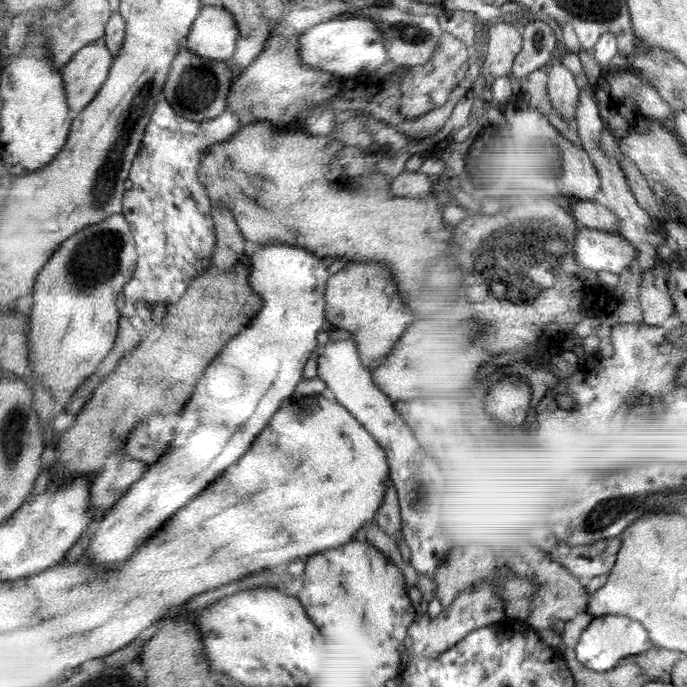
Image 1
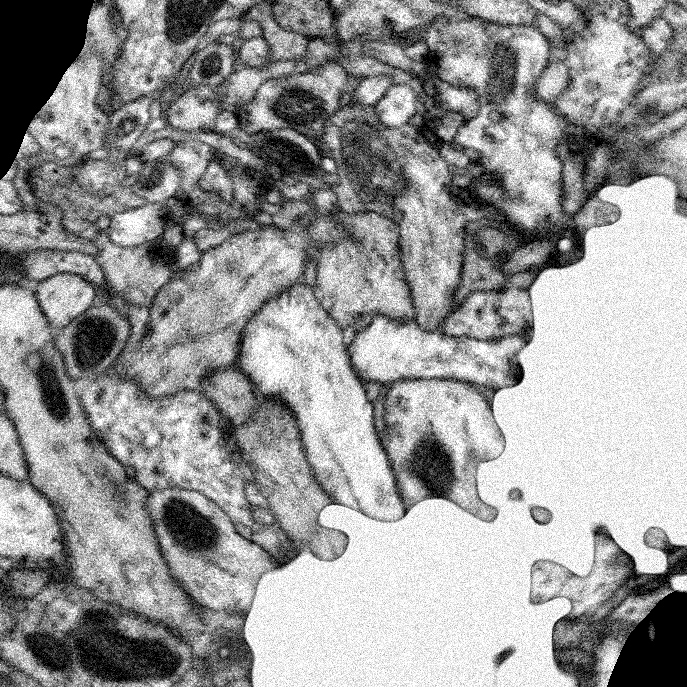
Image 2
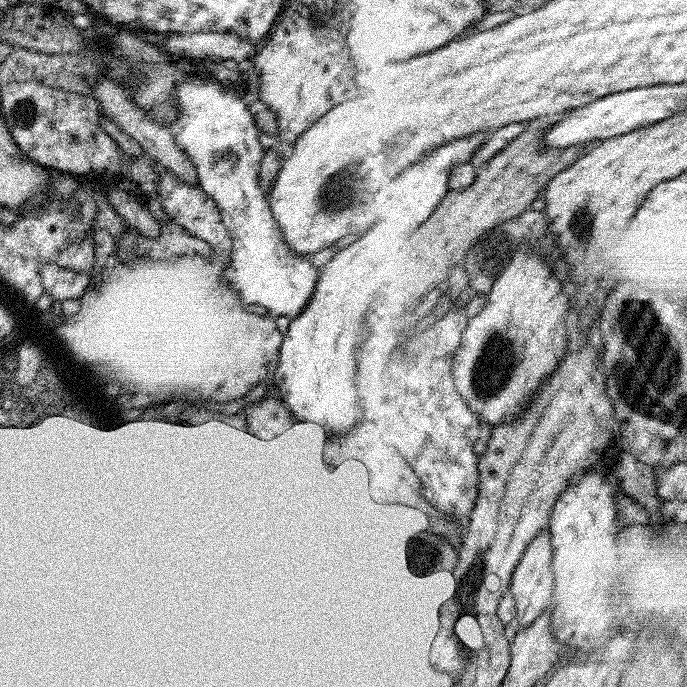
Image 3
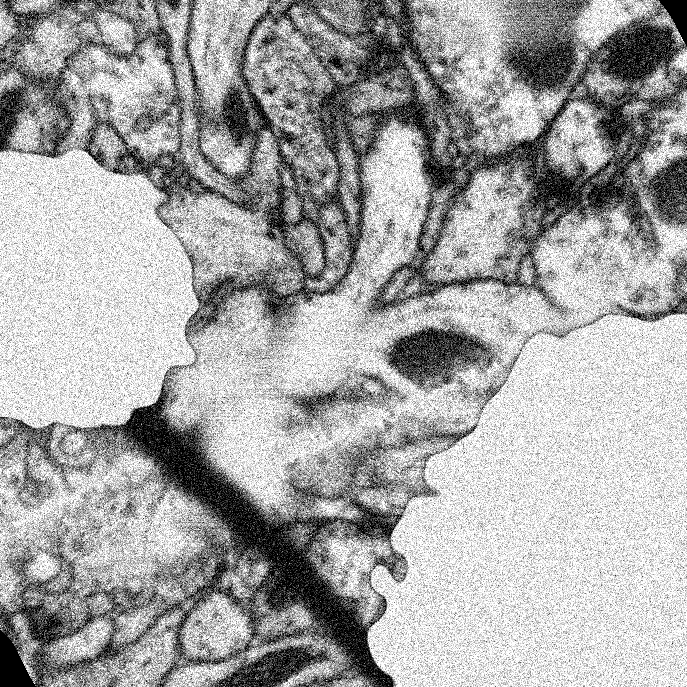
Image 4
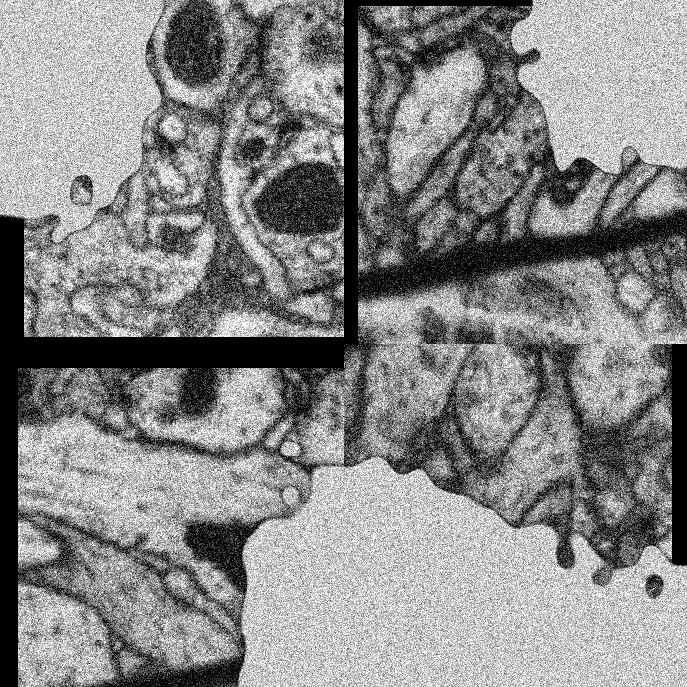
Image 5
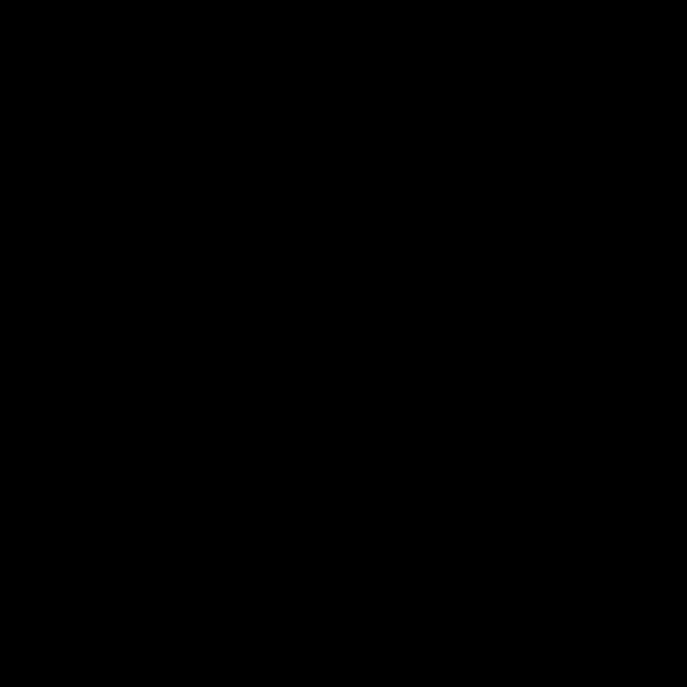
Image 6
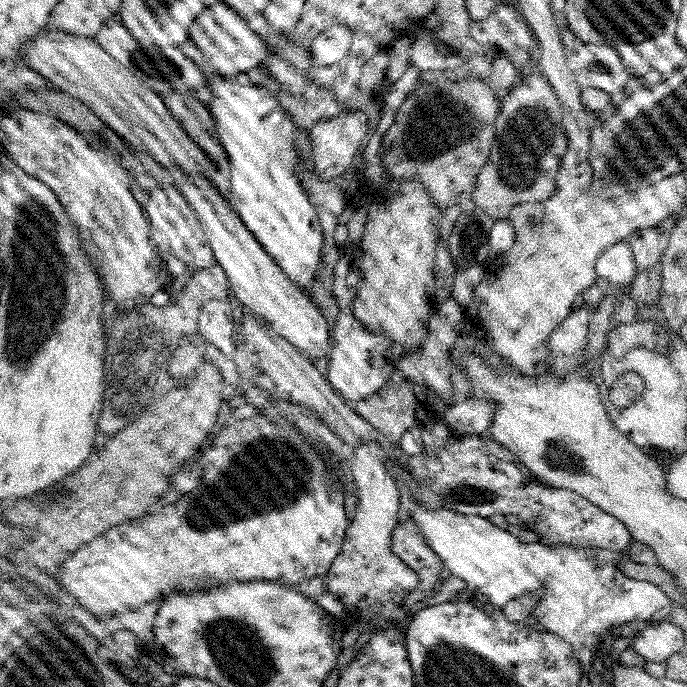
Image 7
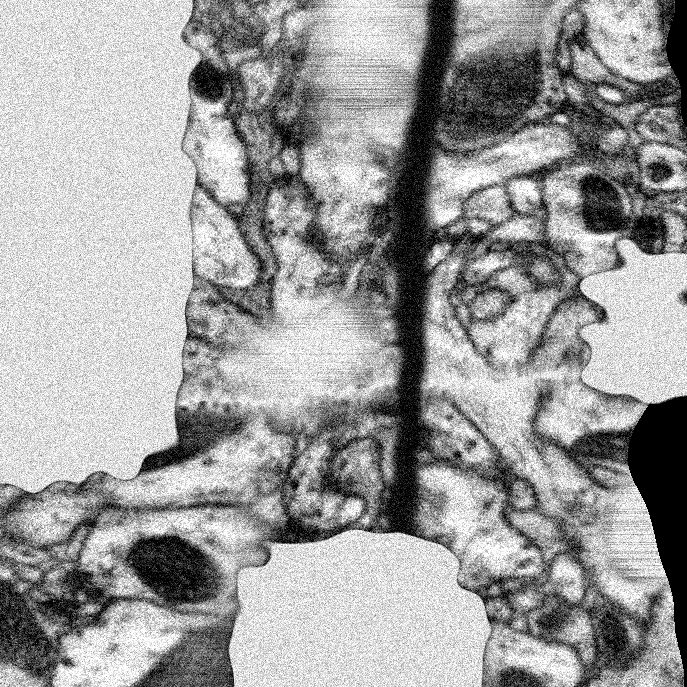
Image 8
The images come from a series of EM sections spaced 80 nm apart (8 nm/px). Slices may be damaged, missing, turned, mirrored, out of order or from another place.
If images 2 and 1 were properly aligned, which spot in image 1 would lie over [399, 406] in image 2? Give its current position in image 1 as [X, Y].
[312, 404]

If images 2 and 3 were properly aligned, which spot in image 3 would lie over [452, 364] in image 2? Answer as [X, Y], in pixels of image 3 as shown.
[256, 217]

